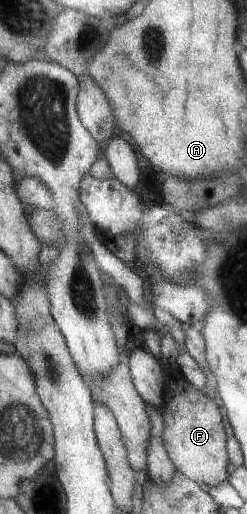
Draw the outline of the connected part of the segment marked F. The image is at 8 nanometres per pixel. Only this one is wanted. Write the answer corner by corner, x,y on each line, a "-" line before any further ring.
179,379
179,383
172,385
169,393
165,394
165,403
167,403
167,411
165,411
165,447
173,459
173,463
177,465
180,473
185,473
193,481
200,483
202,486
208,488
223,485
231,481
231,474
229,474
229,453
227,453
227,431
225,431
225,417
221,413
221,409
217,407
217,403
205,395
199,388
193,386
189,389
184,389
183,385
187,383
187,379

